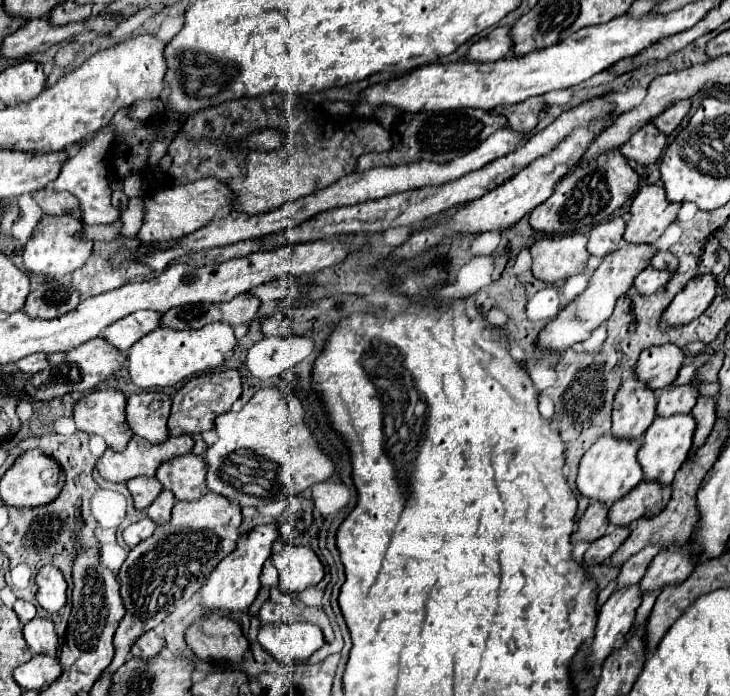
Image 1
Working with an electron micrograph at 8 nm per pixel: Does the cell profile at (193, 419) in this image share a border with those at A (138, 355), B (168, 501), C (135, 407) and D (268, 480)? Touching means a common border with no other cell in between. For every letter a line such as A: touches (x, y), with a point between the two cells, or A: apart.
A: touches (204, 373)
B: apart
C: touches (169, 415)
D: touches (217, 416)

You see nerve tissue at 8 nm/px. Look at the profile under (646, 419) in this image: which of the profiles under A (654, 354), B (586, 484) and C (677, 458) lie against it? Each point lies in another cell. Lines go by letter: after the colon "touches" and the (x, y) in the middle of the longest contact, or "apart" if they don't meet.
A: touches (644, 383)
B: touches (624, 439)
C: touches (647, 428)

